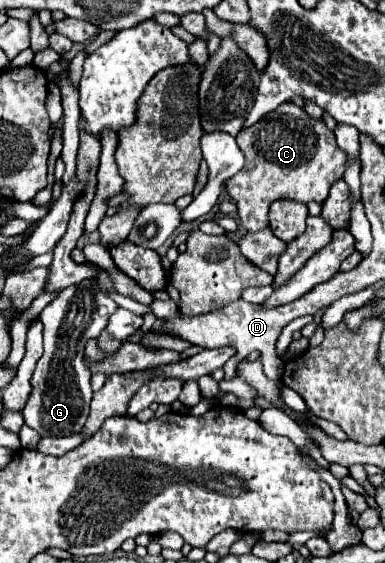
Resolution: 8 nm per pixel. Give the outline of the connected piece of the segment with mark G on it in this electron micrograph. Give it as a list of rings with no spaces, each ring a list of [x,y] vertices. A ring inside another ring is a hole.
[[[70,286],[60,291],[40,313],[40,321],[44,323],[44,355],[34,369],[32,393],[22,413],[26,425],[36,429],[42,437],[66,437],[84,427],[94,395],[90,385],[92,373],[84,365],[84,343],[98,337],[112,311],[118,309],[104,291],[76,291],[77,288]]]

